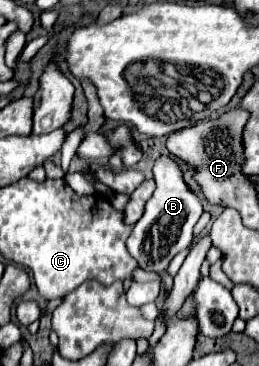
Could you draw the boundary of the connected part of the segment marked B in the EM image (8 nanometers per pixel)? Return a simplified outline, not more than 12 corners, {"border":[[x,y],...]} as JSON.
{"border":[[154,161],[156,191],[126,241],[164,275],[204,211],[178,161]]}

